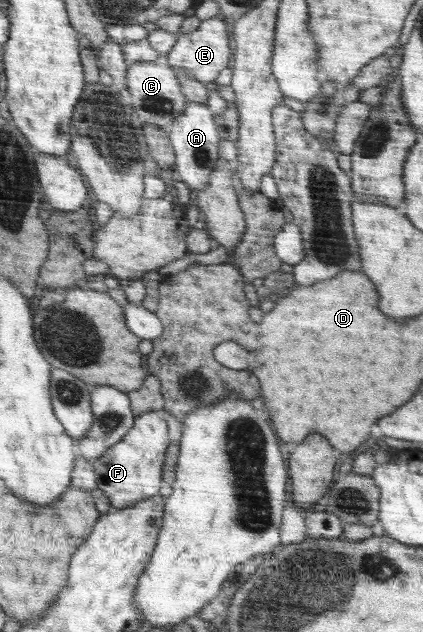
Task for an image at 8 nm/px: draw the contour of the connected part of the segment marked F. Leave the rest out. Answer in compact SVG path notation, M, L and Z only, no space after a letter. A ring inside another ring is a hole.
M148 411L136 416L135 425L128 434L99 459L92 461L97 489L100 489L109 499L110 504L117 509L129 507L133 503L153 498L161 491L161 467L165 459L165 449L169 447L167 423L159 417L161 412Z

